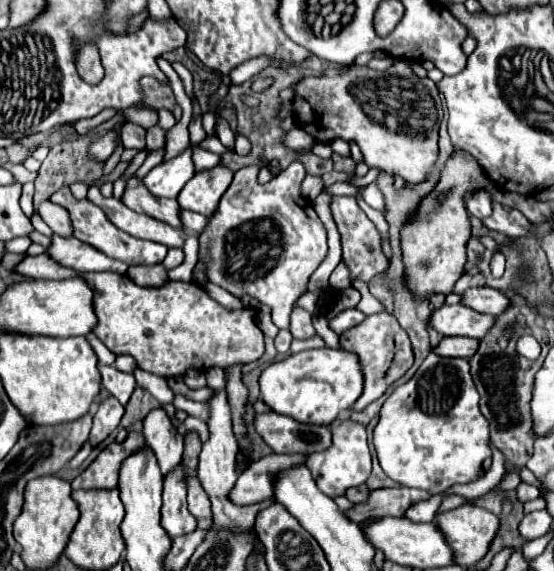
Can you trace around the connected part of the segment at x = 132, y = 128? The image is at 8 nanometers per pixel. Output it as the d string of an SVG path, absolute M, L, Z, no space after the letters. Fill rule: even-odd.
M126 122L124 124L124 132L122 132L122 142L126 148L144 148L144 134L146 130L134 122Z

